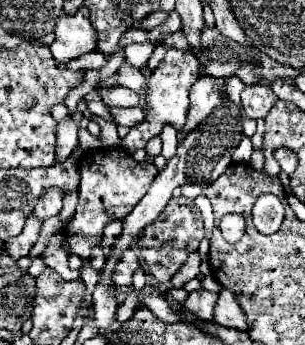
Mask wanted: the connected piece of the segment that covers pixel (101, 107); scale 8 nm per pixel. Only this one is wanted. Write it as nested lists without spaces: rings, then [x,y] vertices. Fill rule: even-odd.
[[[93,90],[93,92],[89,92],[89,94],[85,96],[85,100],[87,100],[89,110],[91,110],[95,116],[99,116],[99,118],[103,118],[103,120],[107,120],[107,122],[111,122],[111,124],[115,124],[115,126],[117,126],[117,122],[115,122],[115,120],[113,120],[113,116],[109,114],[109,106],[105,106],[105,104],[101,102],[101,96],[99,96],[99,94],[95,94],[95,90]]]

